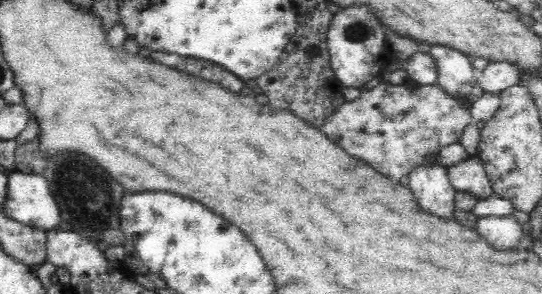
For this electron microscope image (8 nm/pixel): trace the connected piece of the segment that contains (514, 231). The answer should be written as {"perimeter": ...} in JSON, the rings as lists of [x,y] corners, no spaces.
{"perimeter":[[[514,215],[479,217],[475,228],[491,247],[498,246],[498,250],[516,249],[523,235]]]}

